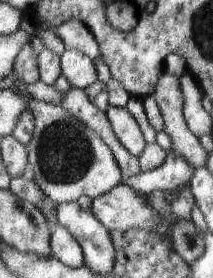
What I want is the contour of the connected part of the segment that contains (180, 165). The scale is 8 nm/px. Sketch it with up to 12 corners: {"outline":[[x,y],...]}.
{"outline":[[168,151],[158,169],[126,184],[140,194],[189,187],[194,170]]}

